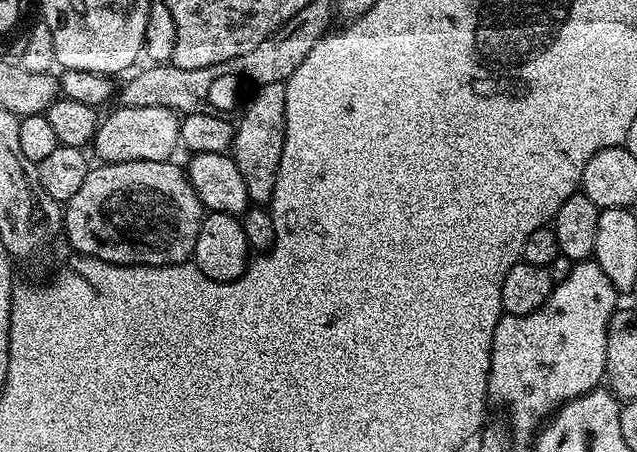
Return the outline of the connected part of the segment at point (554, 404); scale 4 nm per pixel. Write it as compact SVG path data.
M588 258L575 262L568 277L554 284L554 292L548 297L548 301L544 301L544 305L540 305L540 309L527 315L503 314L496 325L496 333L492 333L486 397L493 406L495 403L510 414L509 422L515 432L537 432L544 420L553 416L562 404L595 390L605 380L608 349L606 326L614 312L619 310L618 299L619 292L614 290L612 281L604 277L604 269L600 269L593 258Z

